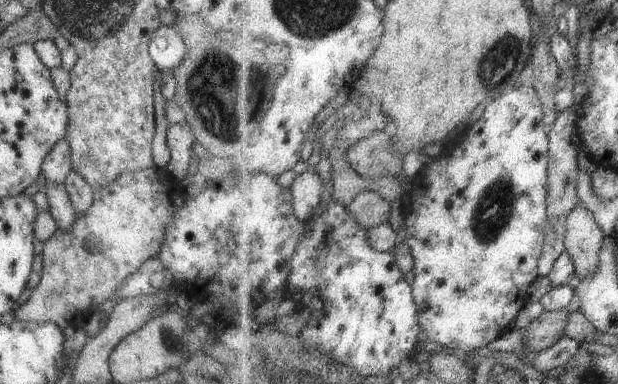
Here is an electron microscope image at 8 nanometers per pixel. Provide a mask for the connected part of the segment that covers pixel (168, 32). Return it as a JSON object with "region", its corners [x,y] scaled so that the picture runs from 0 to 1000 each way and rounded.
{"region":[[[259,65],[241,96],[239,138],[257,188],[280,182],[296,151],[299,133],[293,91],[282,70]]]}

